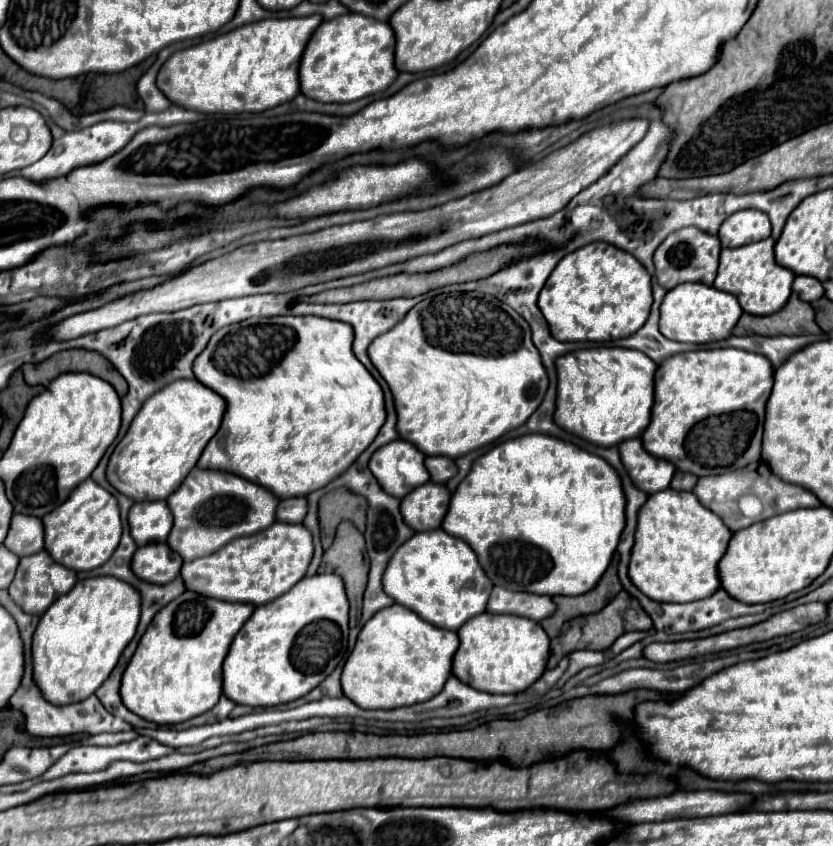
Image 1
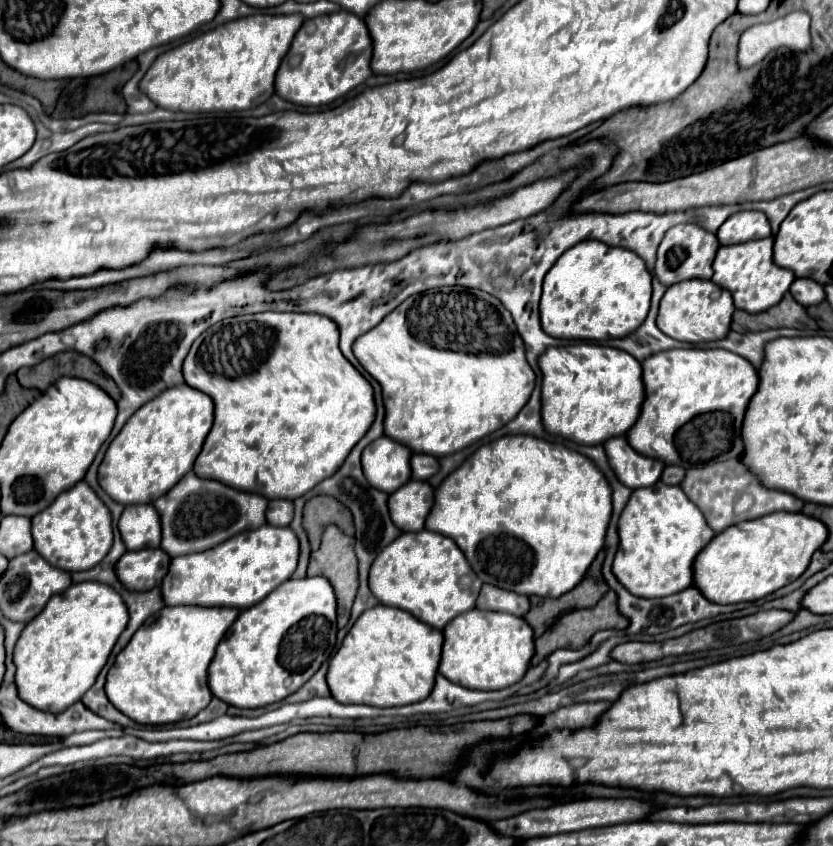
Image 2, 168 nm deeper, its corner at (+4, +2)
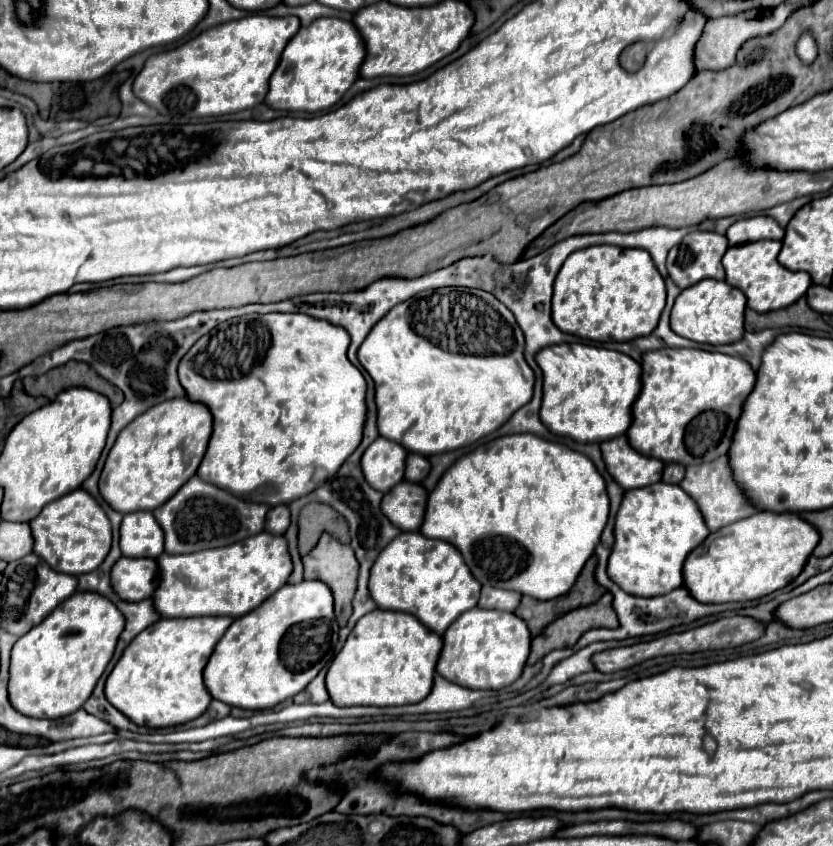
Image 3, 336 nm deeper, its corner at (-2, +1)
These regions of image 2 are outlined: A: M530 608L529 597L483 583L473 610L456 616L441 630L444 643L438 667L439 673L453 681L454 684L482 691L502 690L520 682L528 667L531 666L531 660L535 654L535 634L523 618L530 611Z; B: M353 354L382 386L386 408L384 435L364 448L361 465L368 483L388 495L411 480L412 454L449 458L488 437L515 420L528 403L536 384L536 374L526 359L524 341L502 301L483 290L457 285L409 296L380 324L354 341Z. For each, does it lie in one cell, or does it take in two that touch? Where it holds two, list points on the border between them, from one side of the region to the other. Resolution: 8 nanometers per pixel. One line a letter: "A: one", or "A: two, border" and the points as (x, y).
A: two, border (474, 607), (484, 610), (505, 611), (522, 617)
B: two, border (384, 435), (395, 439), (399, 443), (403, 443), (413, 453)

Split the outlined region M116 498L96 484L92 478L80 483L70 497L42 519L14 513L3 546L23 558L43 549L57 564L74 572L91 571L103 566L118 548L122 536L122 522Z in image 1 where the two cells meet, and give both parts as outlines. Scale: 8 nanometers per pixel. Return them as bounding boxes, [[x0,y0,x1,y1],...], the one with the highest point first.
[[42,478,123,573],[3,513,45,558]]

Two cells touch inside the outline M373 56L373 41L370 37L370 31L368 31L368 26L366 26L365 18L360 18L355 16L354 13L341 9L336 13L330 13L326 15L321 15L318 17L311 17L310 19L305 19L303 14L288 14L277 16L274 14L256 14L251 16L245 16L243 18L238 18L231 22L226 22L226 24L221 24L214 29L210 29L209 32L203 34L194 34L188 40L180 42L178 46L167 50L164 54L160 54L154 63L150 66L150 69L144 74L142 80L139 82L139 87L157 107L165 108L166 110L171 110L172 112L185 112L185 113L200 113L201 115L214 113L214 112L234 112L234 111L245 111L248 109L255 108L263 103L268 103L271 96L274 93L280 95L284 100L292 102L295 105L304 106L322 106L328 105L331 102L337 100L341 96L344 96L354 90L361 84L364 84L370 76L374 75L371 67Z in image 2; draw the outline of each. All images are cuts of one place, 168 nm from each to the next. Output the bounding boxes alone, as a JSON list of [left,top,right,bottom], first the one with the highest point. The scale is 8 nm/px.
[[275,9,374,106],[139,14,305,115]]

